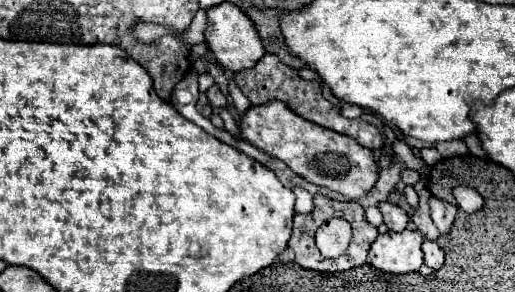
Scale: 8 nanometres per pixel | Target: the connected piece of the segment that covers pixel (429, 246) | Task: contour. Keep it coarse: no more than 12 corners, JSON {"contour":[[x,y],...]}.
{"contour":[[425,240],[425,264],[433,270],[443,266],[443,250]]}

